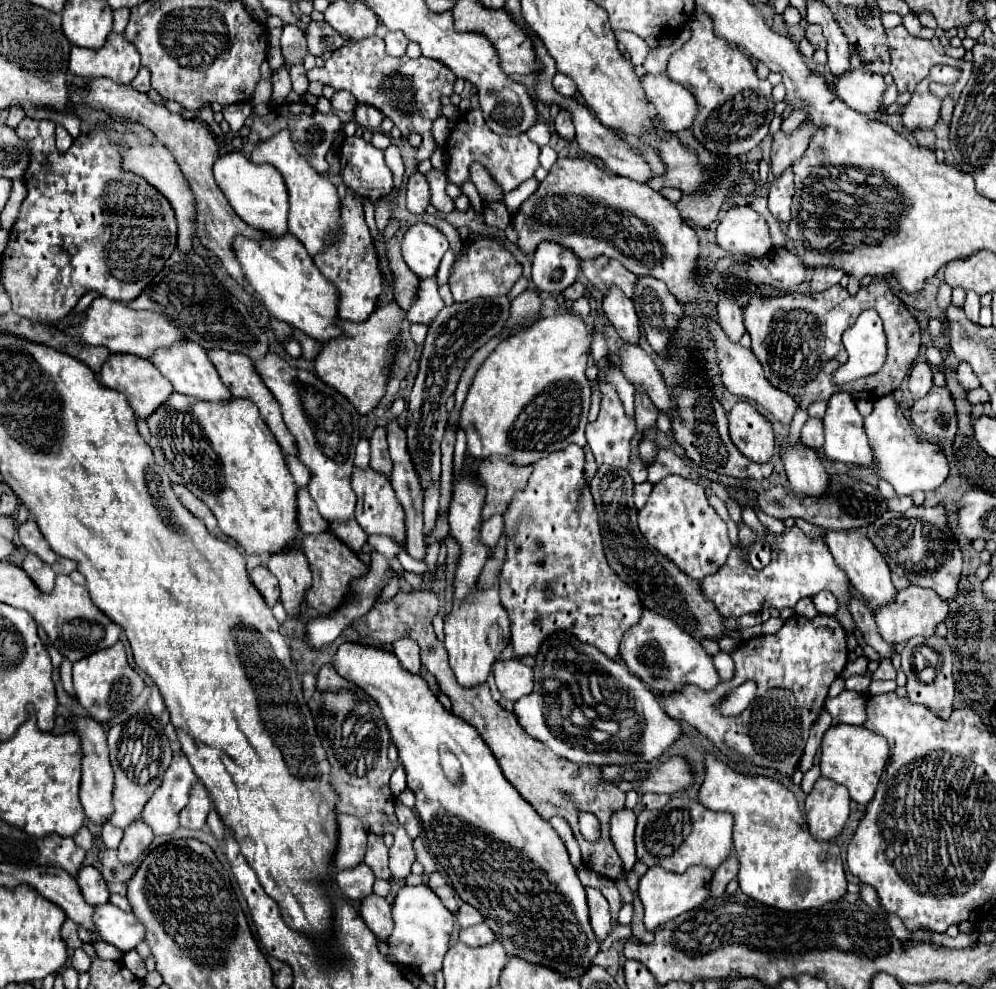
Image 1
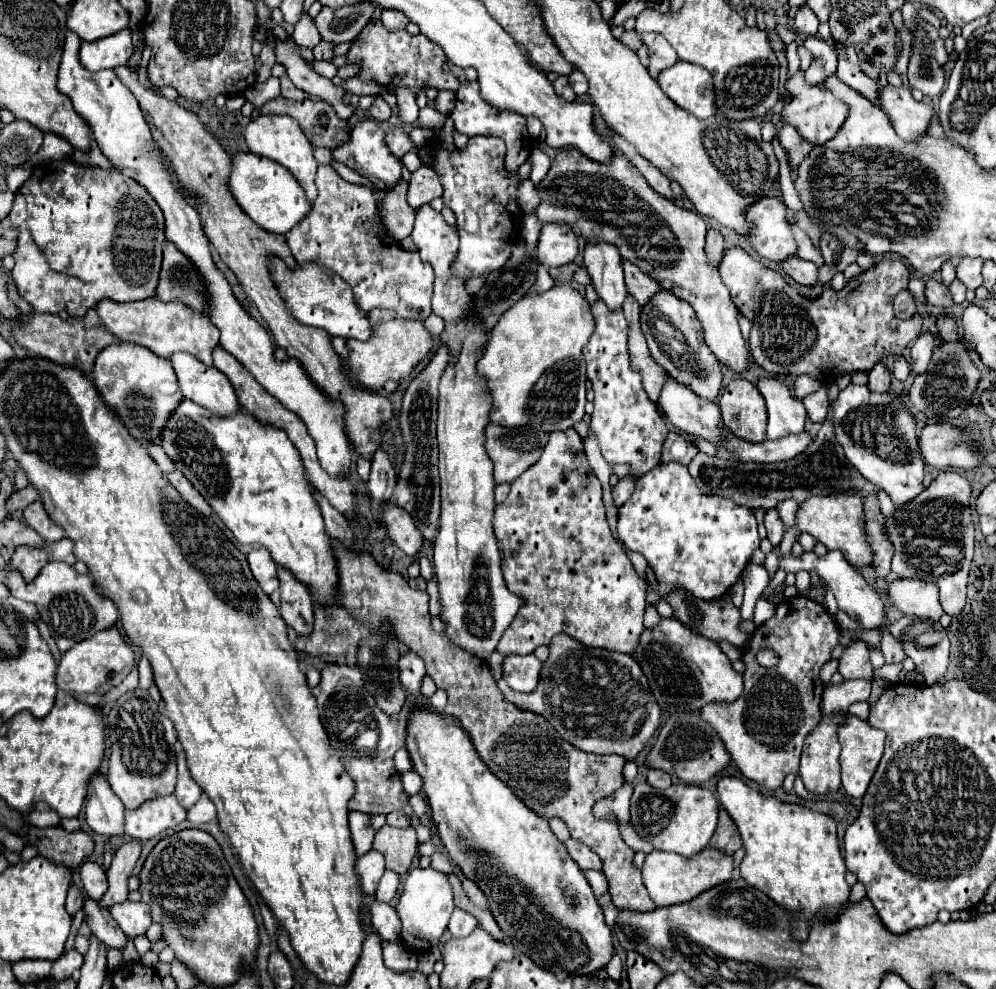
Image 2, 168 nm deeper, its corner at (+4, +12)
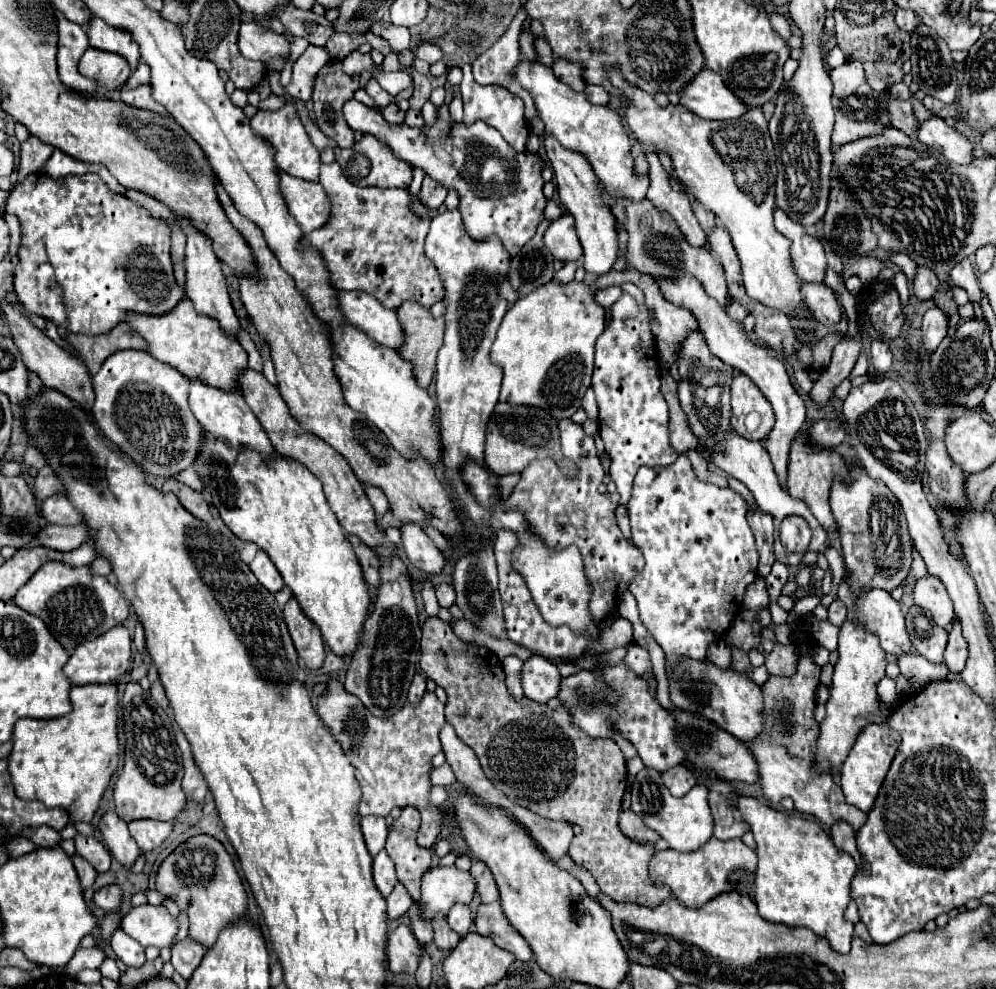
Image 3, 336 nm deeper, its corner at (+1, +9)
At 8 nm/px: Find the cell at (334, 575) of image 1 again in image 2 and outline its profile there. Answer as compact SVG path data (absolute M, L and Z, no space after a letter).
M334 542L334 552L340 572L340 606L350 610L362 624L382 626L388 622L400 642L424 660L426 674L448 694L444 716L452 716L468 732L488 770L510 786L512 792L538 816L546 820L552 816L562 818L568 824L570 836L598 854L616 908L638 912L654 910L656 904L650 900L640 870L634 866L634 850L622 840L616 818L596 818L592 814L598 800L608 798L624 784L622 768L626 758L618 754L586 754L572 748L572 744L566 742L544 716L522 710L502 696L494 678L490 678L486 660L464 652L452 644L444 632L438 634L432 630L428 592L412 590L400 574L382 568L368 552L360 556L354 552L350 554L350 550L338 542Z

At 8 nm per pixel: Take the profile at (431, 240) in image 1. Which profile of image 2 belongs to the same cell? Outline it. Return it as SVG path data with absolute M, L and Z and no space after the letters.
M426 204L416 212L412 240L418 244L420 258L434 266L438 284L448 284L448 294L432 296L432 312L446 324L440 340L450 352L450 364L440 378L436 430L442 514L440 532L434 540L434 570L442 600L440 618L446 622L444 632L454 644L474 656L488 658L518 612L518 596L502 580L500 550L492 530L496 482L492 478L492 460L484 448L484 428L490 424L492 398L486 380L476 370L476 362L488 342L488 332L482 330L482 322L474 316L474 300L466 292L466 280L450 270L458 254L458 230L448 226L442 214Z

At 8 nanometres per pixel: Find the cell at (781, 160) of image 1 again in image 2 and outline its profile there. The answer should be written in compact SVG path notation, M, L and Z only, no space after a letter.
M798 70L786 82L786 90L790 94L794 94L794 98L782 110L782 122L784 124L792 124L806 140L810 140L814 144L826 144L828 140L832 140L838 134L838 130L842 128L842 124L844 124L844 120L848 116L848 104L846 102L842 102L840 98L836 98L822 82L808 84L802 70Z

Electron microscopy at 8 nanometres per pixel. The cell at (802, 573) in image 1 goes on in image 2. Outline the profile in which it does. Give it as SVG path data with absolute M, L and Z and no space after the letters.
M806 552L802 554L802 558L780 558L780 568L784 568L786 572L798 572L798 570L816 570L818 576L828 584L828 588L832 590L832 594L836 596L838 608L842 612L846 612L852 620L856 620L862 628L874 630L880 628L886 622L886 610L884 610L884 602L878 596L878 592L864 580L862 572L854 566L850 566L846 562L846 558L842 556L842 552L826 552L826 556L816 556L814 552Z

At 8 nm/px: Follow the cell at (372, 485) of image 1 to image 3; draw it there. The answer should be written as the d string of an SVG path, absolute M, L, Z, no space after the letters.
M407 523L407 525L401 525L399 531L401 531L401 541L403 541L403 549L407 553L409 565L413 565L415 569L419 569L423 573L433 573L433 575L441 573L443 563L445 563L443 553L425 535L421 525Z

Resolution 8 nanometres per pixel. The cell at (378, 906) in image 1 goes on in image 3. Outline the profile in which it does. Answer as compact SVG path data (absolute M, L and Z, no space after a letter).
M399 925L389 933L387 941L389 969L393 973L415 973L419 963L419 943L407 925Z

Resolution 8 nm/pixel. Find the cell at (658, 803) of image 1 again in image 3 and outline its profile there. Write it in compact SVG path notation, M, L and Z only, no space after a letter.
M685 765L671 767L669 771L663 771L661 777L663 777L665 787L667 787L675 797L685 795L685 793L697 783L697 781L695 781L695 775L693 775L691 771L687 771Z

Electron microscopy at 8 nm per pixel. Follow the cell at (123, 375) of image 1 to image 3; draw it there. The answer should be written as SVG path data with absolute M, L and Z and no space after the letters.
M133 349L117 351L101 365L97 375L93 377L93 391L95 391L95 403L91 413L95 425L113 445L117 445L135 463L139 463L143 471L155 477L173 477L175 473L187 469L193 463L197 455L197 447L201 443L203 427L199 425L199 421L189 409L187 403L189 379L185 379L181 371L159 363L147 351L133 351Z

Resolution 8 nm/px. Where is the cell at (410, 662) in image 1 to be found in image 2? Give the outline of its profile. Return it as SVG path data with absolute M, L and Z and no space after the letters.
M412 652L404 654L400 658L400 680L402 680L402 686L410 692L410 694L418 694L420 692L420 686L422 686L422 678L426 676L424 672L424 664L418 656L414 656Z

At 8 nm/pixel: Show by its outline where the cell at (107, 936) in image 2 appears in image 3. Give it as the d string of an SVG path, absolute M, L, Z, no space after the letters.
M121 929L111 937L111 949L129 967L139 967L145 963L145 947L125 935L125 931Z

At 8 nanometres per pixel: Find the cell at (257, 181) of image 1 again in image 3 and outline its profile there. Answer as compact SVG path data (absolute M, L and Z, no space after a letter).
M279 173L279 187L287 203L289 215L297 221L303 233L319 229L329 217L329 201L321 183L297 179L293 175Z

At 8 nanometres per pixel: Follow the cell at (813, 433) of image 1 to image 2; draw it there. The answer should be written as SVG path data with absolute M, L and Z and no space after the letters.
M822 384L820 390L804 396L804 400L802 400L812 422L822 422L826 418L826 410L828 410L828 404L830 404L828 388L830 388L830 384Z

